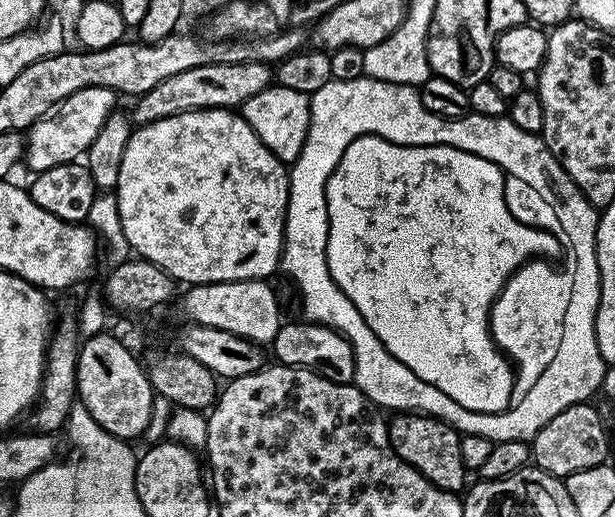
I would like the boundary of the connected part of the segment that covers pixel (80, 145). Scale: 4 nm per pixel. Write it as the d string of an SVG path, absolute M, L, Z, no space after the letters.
M85 88L68 94L52 110L48 110L28 129L28 139L24 144L24 160L30 163L31 173L37 174L52 166L60 166L77 161L92 146L100 126L115 111L116 93L112 88Z

